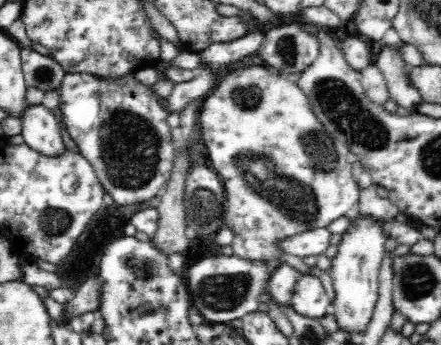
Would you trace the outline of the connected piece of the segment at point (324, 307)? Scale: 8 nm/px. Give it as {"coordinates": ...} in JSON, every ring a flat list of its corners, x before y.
{"coordinates":[[303,275,296,281,292,308,300,315,320,319,328,314,331,301,318,277]]}

